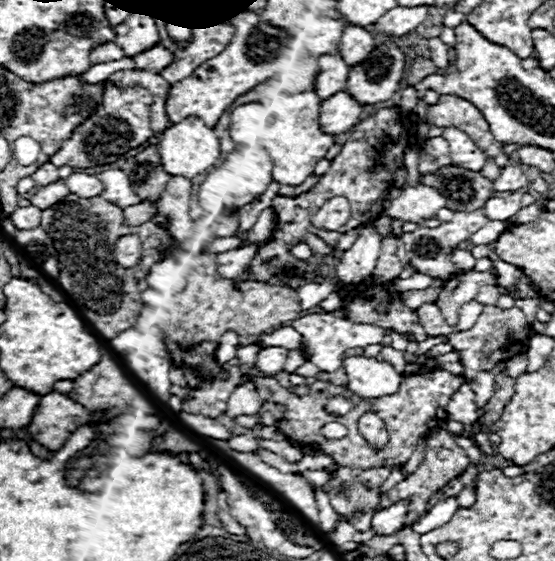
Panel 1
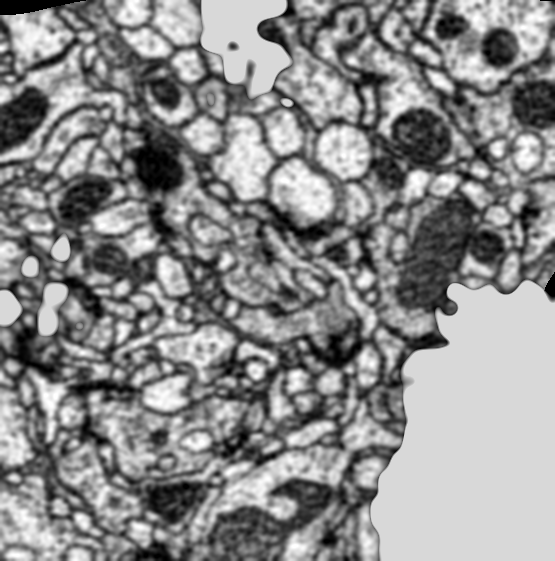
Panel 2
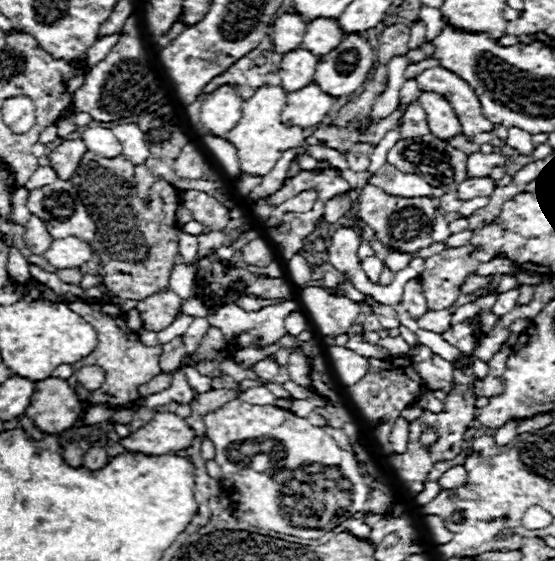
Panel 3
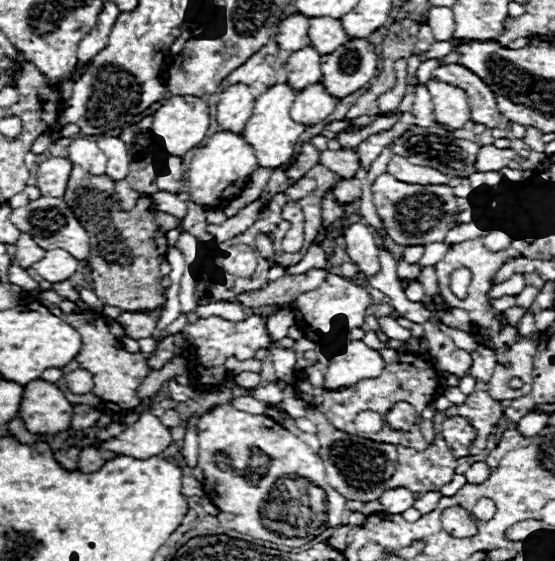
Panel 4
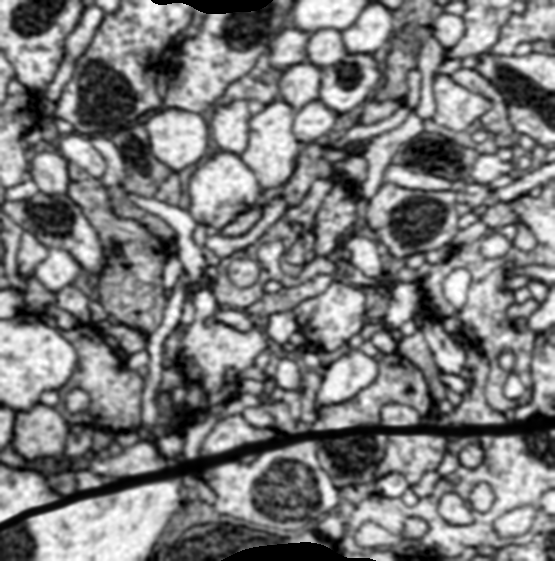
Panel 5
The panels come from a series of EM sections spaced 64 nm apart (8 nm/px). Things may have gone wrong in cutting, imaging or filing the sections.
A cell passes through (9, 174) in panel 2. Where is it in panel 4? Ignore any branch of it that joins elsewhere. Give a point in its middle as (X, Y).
(533, 140)

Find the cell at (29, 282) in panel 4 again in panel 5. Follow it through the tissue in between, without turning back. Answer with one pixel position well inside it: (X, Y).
(12, 234)

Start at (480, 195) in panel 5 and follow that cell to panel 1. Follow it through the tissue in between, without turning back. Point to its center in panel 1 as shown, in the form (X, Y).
(498, 208)

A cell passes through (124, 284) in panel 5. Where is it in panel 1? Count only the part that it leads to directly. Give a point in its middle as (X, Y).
(84, 231)

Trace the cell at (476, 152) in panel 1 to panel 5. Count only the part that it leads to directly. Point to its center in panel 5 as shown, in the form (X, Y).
(458, 110)

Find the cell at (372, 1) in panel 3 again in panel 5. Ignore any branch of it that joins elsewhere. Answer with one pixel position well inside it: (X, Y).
(374, 27)

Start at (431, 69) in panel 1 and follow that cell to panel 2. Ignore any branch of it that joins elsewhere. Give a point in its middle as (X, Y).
(123, 80)

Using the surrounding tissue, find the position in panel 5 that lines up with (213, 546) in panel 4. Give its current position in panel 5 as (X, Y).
(209, 532)

